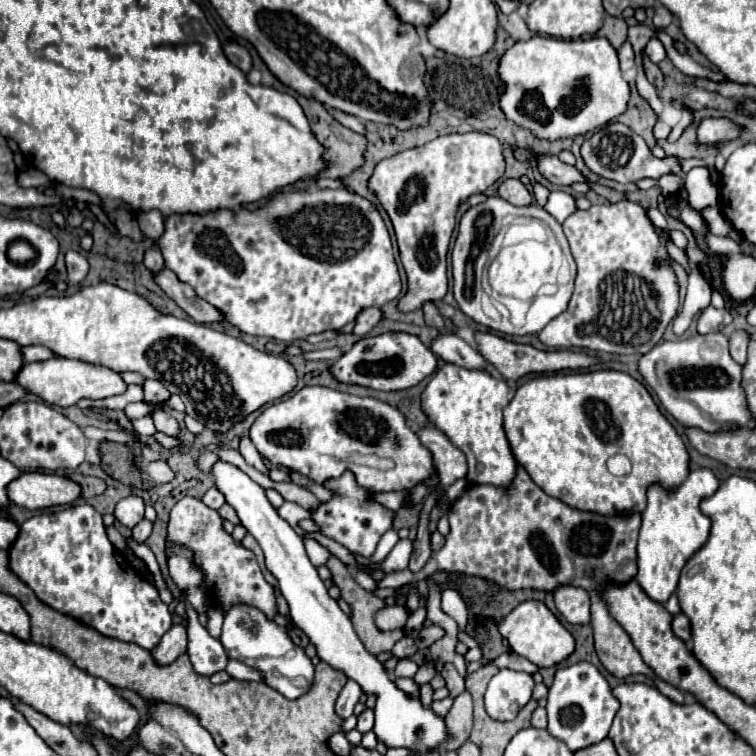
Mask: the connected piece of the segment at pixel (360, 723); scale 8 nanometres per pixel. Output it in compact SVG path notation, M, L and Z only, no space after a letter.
M367 709L363 711L359 717L357 717L357 727L355 727L359 733L367 733L373 729L373 711Z

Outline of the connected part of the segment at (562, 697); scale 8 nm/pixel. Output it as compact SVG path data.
M587 661L573 663L569 667L559 667L555 671L553 685L547 695L547 731L561 739L573 753L599 743L607 737L611 721L619 709L619 701L613 697L607 679L599 673L599 669Z

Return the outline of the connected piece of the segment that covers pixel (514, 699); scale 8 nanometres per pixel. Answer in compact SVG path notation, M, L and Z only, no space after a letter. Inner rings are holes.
M501 669L487 687L485 709L497 721L511 721L519 709L531 699L533 677L529 673Z

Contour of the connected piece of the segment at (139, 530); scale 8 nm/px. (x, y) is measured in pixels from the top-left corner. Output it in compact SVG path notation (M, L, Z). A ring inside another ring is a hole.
M149 519L139 521L139 525L133 527L133 539L135 539L137 543L143 543L143 541L151 535L151 529L153 529L153 523L151 523Z

